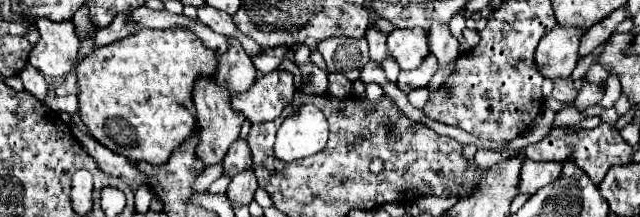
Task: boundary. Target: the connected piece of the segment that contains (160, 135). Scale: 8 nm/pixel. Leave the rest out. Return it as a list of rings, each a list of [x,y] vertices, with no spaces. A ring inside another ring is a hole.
[[[141,29],[117,43],[95,49],[79,61],[79,117],[87,131],[111,151],[137,163],[167,163],[171,153],[195,133],[193,83],[201,77],[213,77],[217,71],[217,55],[207,49],[193,31],[187,29]]]

